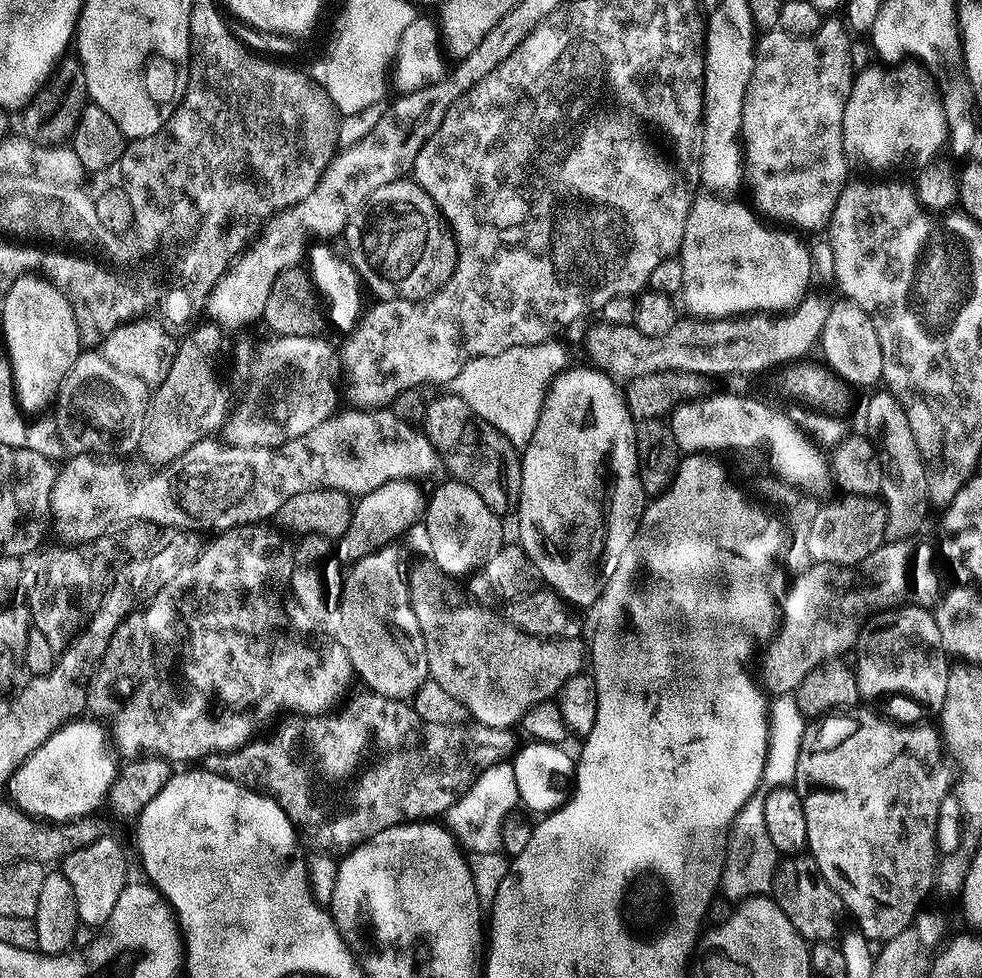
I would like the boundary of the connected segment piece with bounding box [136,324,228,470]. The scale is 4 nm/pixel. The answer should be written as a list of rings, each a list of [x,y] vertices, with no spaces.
[[[205,325],[196,330],[191,329],[179,341],[169,373],[151,393],[146,425],[136,451],[137,457],[140,456],[150,466],[149,469],[155,470],[168,465],[190,446],[215,435],[223,427],[227,417],[228,404],[219,396],[220,384],[216,380],[211,362],[220,352],[223,333],[215,325]]]

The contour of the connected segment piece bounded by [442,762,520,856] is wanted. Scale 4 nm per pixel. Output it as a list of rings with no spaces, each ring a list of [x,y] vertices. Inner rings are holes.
[[[505,762],[490,766],[476,779],[464,795],[457,798],[448,811],[443,813],[442,820],[452,837],[461,849],[469,853],[481,852],[488,856],[491,852],[501,851],[502,834],[500,827],[505,817],[520,804],[518,786],[514,782],[514,770],[511,763]]]

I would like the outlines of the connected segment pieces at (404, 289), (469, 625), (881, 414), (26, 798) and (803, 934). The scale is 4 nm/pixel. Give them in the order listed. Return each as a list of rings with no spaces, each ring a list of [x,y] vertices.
[[[401,178],[390,182],[386,186],[381,186],[378,190],[374,190],[368,198],[366,207],[363,209],[364,216],[364,233],[361,234],[360,240],[356,240],[352,244],[352,256],[350,255],[350,263],[356,270],[357,277],[362,281],[363,287],[368,288],[376,295],[375,299],[380,302],[423,302],[439,290],[447,280],[451,278],[456,269],[456,239],[452,236],[452,229],[448,227],[448,221],[441,216],[436,208],[436,203],[430,198],[430,194],[426,194],[426,190],[422,190],[422,186],[418,186],[415,179]]]
[[[431,559],[420,560],[412,569],[407,569],[408,601],[418,618],[418,630],[426,642],[426,662],[431,680],[438,682],[462,706],[477,724],[512,728],[523,721],[526,710],[538,702],[551,700],[559,693],[571,676],[581,675],[586,668],[586,648],[579,639],[541,638],[523,632],[503,615],[491,612],[480,604],[464,597],[457,581],[448,576]]]
[[[886,390],[873,391],[869,396],[872,397],[868,400],[867,431],[874,437],[876,455],[880,457],[880,465],[884,471],[882,499],[888,507],[884,538],[885,541],[906,540],[917,535],[915,532],[923,526],[928,508],[930,509],[924,460],[920,457],[918,444],[914,442],[910,424],[906,422],[906,414],[895,398]]]
[[[76,718],[63,724],[8,779],[6,792],[7,795],[12,795],[9,796],[11,803],[15,804],[20,811],[28,813],[29,816],[49,822],[79,820],[82,816],[99,813],[98,810],[105,803],[108,790],[115,781],[118,771],[117,764],[112,762],[113,753],[110,751],[105,725],[103,728],[100,724],[103,723],[92,718]]]
[[[785,855],[777,863],[772,875],[770,896],[776,901],[782,914],[786,914],[786,918],[790,918],[790,926],[794,926],[794,930],[798,930],[798,934],[804,941],[832,940],[837,935],[836,908],[838,909],[838,901],[836,894],[826,882],[826,878],[822,878],[811,855]]]

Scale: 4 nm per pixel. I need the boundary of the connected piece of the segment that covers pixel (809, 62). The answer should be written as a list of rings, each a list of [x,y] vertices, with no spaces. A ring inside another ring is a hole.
[[[840,18],[825,19],[818,31],[805,40],[787,36],[785,32],[779,30],[763,33],[756,46],[756,65],[752,70],[752,77],[749,78],[748,88],[744,91],[744,108],[741,111],[739,139],[742,141],[742,172],[746,177],[746,184],[752,187],[753,201],[751,200],[751,203],[761,217],[769,216],[770,219],[777,220],[778,223],[782,224],[780,226],[791,226],[793,229],[801,228],[804,232],[823,233],[827,229],[830,218],[834,214],[834,206],[838,206],[838,194],[842,194],[845,184],[850,179],[850,173],[848,173],[850,161],[844,154],[844,143],[842,142],[842,114],[846,110],[846,102],[850,98],[854,79],[852,44],[848,41],[850,32],[845,21],[836,19]]]

